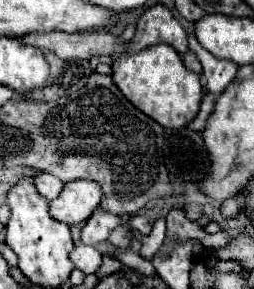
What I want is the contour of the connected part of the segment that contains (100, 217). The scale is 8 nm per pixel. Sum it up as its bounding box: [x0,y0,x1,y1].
[81,209,125,247]

